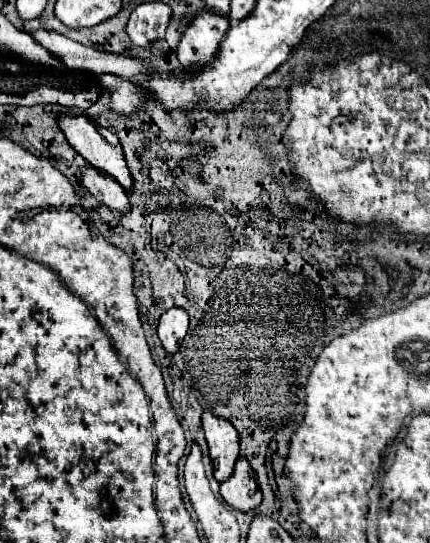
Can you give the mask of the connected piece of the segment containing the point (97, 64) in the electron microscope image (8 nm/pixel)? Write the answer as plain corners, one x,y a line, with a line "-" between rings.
36,30
32,36
48,52
58,56
70,70
84,70
94,74
106,72
106,74
122,76
124,80
150,72
150,64
146,64
146,60
138,60
138,56
88,48
66,36
60,36
56,32
46,32
46,30

